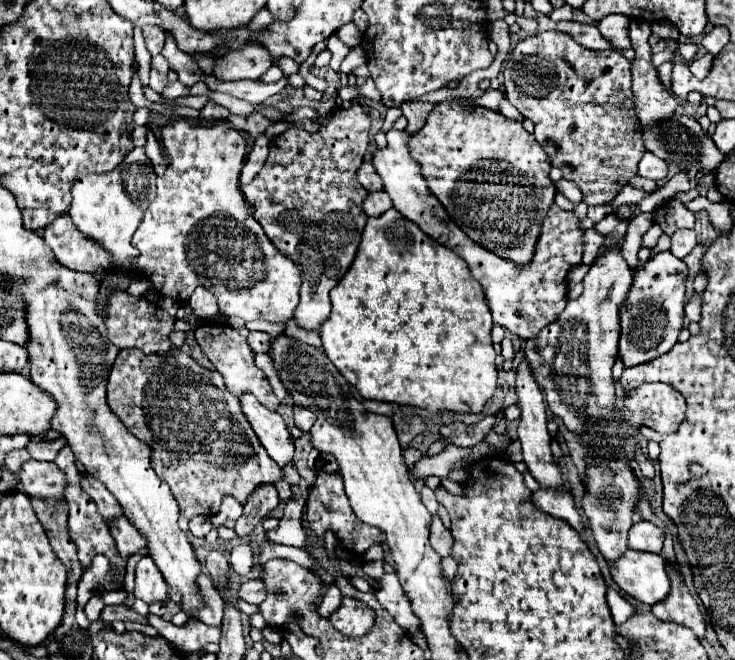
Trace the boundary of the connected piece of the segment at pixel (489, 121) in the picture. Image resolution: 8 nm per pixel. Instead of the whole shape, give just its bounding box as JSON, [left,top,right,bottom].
[408,98,556,264]

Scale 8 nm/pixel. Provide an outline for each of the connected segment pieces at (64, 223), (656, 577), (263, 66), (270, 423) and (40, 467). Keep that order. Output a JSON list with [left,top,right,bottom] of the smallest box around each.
[[44,216,113,274],[608,548,668,606],[214,44,272,80],[240,394,294,466],[18,460,64,504]]

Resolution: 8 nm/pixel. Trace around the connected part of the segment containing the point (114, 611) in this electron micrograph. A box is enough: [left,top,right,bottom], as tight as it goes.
[102,604,148,624]

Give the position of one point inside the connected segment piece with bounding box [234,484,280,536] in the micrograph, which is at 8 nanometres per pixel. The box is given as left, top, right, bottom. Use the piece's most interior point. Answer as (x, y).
(262, 502)

